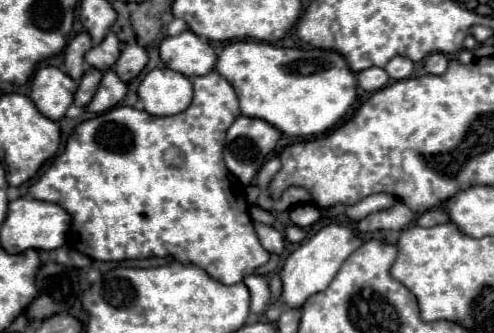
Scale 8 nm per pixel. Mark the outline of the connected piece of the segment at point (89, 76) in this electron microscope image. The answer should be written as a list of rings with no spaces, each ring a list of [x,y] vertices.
[[[87,68],[87,72],[83,74],[83,78],[81,78],[81,82],[79,82],[75,100],[73,100],[75,106],[85,108],[85,106],[91,102],[93,94],[95,94],[99,82],[101,82],[101,76],[103,76],[103,74],[101,74],[97,68]]]

